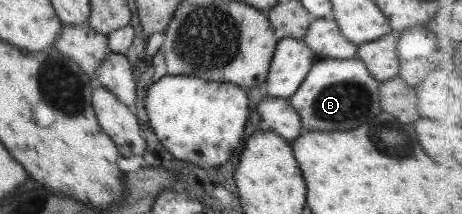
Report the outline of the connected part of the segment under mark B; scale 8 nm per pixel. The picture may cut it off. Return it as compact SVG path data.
M326 58L314 61L296 88L296 92L287 99L300 117L302 126L320 132L334 130L352 130L372 116L380 114L379 81L372 78L368 69L357 59L337 60Z

